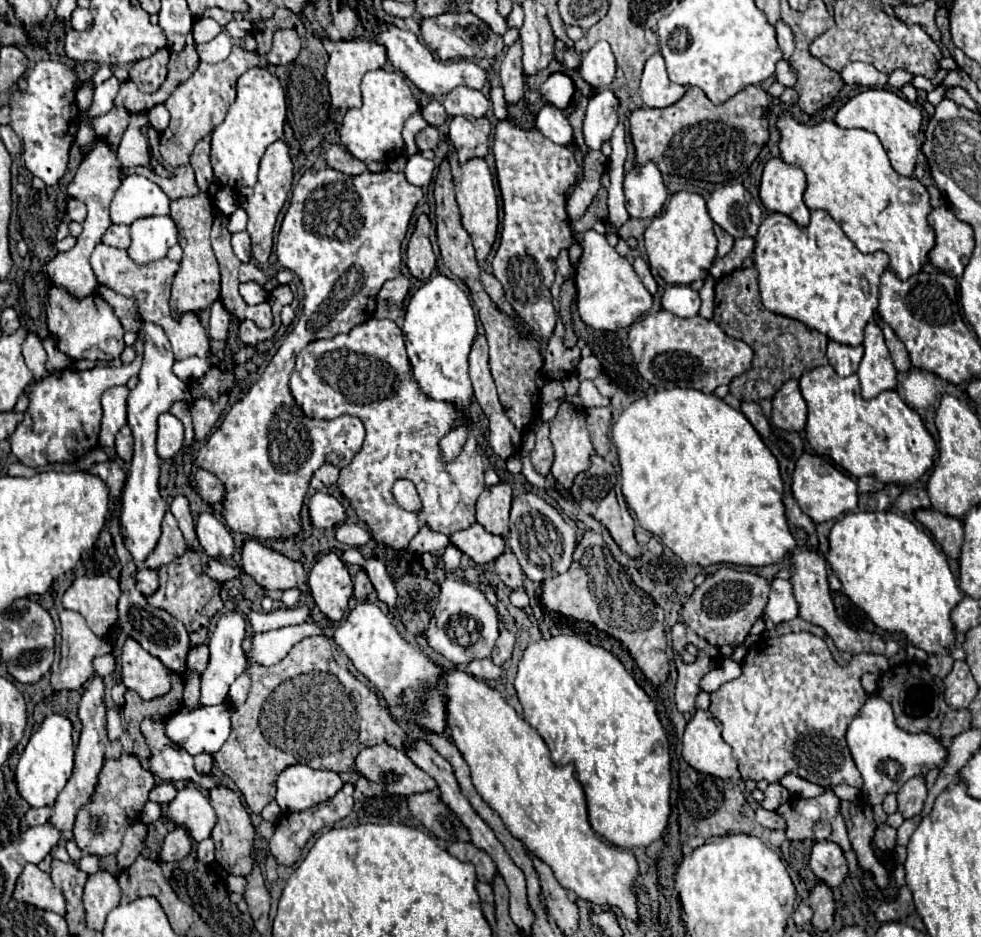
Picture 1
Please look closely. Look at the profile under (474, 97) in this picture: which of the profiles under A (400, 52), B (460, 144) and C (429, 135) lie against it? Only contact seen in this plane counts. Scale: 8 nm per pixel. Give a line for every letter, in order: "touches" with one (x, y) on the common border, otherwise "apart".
A: touches (462, 85)
B: touches (468, 117)
C: apart

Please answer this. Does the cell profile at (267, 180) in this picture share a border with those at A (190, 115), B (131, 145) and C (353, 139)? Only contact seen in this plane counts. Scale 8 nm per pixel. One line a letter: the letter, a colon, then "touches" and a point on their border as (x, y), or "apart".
A: apart
B: apart
C: apart

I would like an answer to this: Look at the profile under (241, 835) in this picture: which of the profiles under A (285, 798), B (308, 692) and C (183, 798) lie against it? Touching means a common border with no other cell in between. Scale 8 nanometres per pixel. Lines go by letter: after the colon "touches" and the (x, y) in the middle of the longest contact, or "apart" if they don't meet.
A: apart
B: touches (245, 804)
C: touches (213, 808)

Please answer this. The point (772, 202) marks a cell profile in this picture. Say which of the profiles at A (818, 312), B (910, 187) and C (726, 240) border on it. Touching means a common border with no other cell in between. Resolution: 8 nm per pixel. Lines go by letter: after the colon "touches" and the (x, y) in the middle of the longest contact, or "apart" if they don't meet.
A: touches (793, 219)
B: touches (803, 194)
C: apart

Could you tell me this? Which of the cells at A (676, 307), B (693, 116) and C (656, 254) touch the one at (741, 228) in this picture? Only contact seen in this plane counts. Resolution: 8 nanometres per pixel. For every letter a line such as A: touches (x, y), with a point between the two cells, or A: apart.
A: apart
B: touches (725, 182)
C: touches (708, 211)

